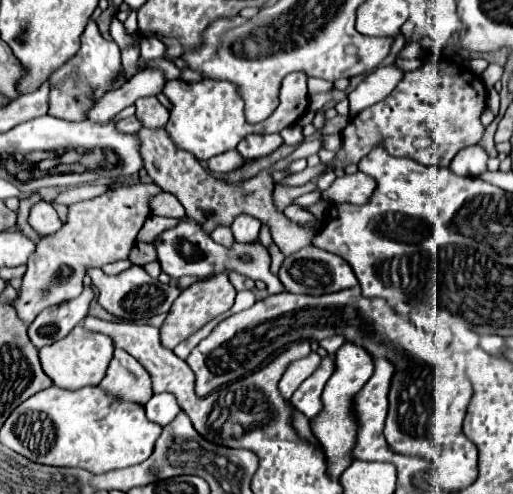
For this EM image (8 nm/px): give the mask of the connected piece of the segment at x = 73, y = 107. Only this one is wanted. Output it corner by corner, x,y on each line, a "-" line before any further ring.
89,21
89,27
85,29
81,37
81,49
79,53
51,77
51,101
49,101
48,114
65,121
87,121
87,113
91,111
95,99
109,91
119,89
127,81
125,73
121,71
121,59
119,59
119,47
113,41
105,41
95,25
95,21

